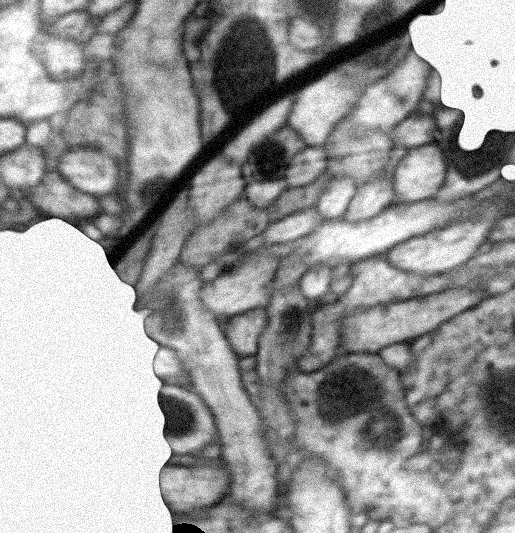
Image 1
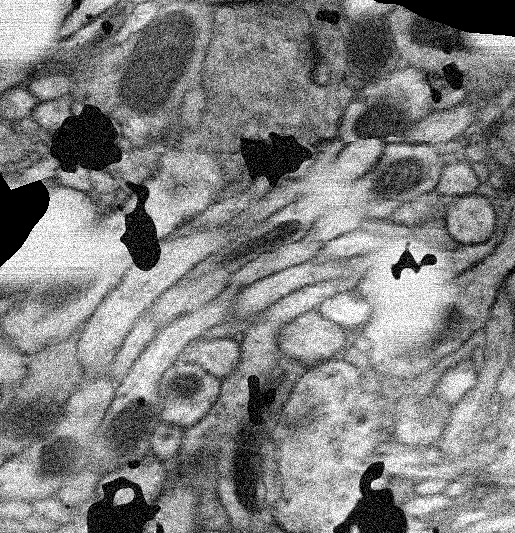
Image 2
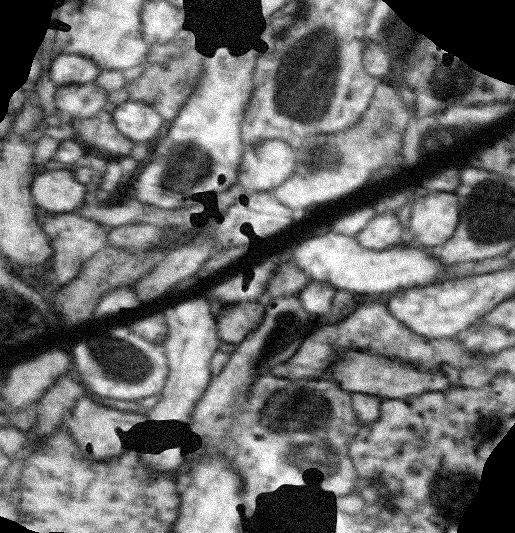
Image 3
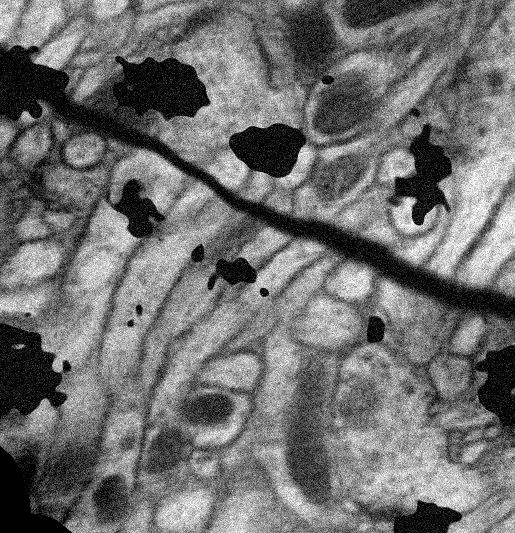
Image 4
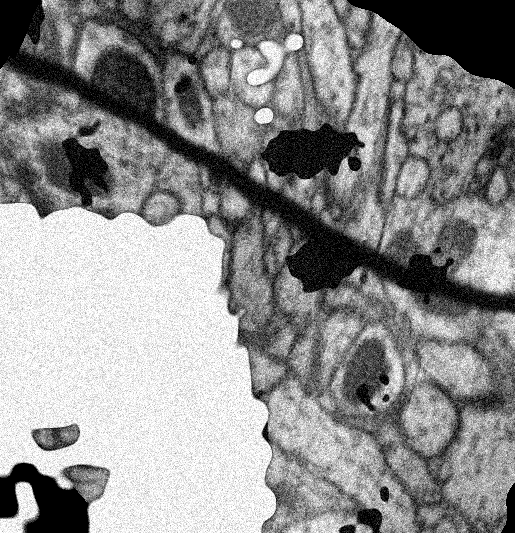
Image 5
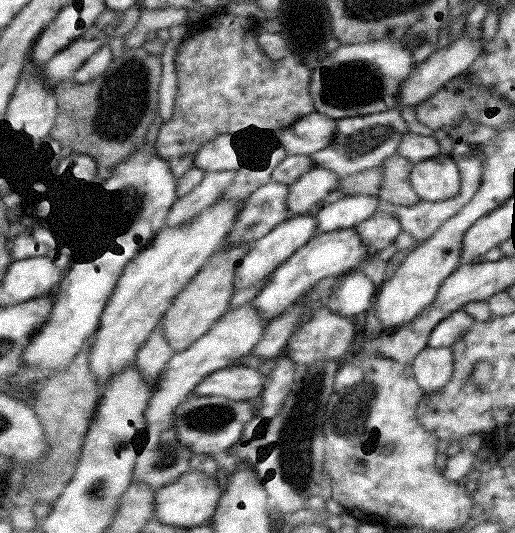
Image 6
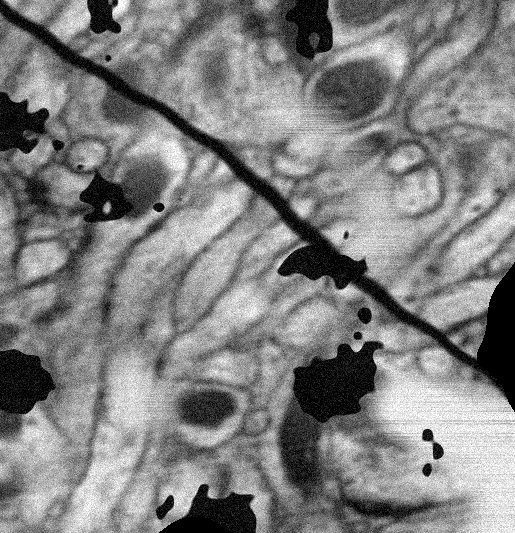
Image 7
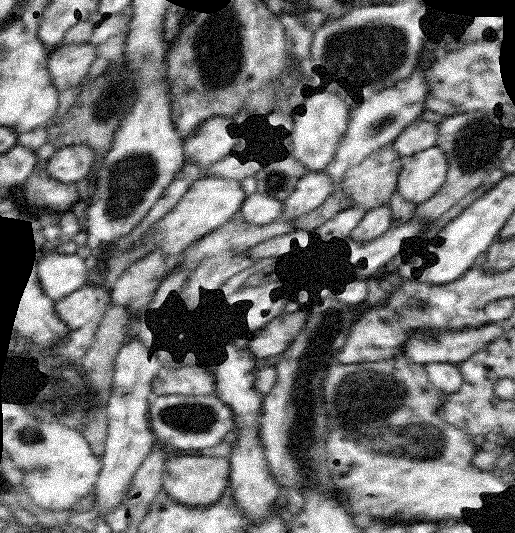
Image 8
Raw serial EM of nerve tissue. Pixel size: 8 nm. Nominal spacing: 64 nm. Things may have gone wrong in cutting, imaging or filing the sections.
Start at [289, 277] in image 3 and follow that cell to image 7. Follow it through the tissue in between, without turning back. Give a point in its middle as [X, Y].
[317, 284]

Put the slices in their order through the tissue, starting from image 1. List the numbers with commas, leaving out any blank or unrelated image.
1, 3, 8, 5, 7, 6, 4, 2

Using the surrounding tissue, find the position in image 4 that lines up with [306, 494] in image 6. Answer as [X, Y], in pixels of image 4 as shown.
[321, 495]

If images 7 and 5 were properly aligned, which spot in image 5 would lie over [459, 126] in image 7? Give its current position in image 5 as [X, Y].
[213, 10]

